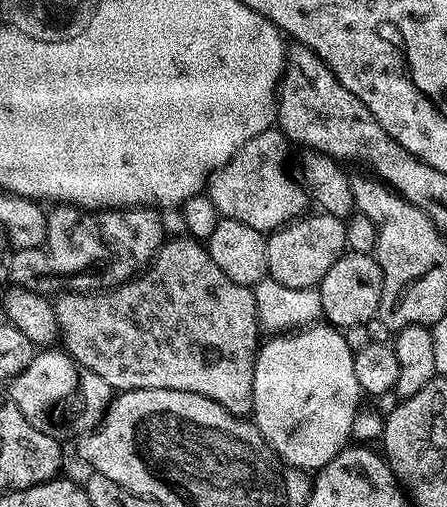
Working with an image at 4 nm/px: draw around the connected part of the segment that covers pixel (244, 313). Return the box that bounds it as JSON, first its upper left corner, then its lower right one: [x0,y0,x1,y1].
[55,235,259,418]

